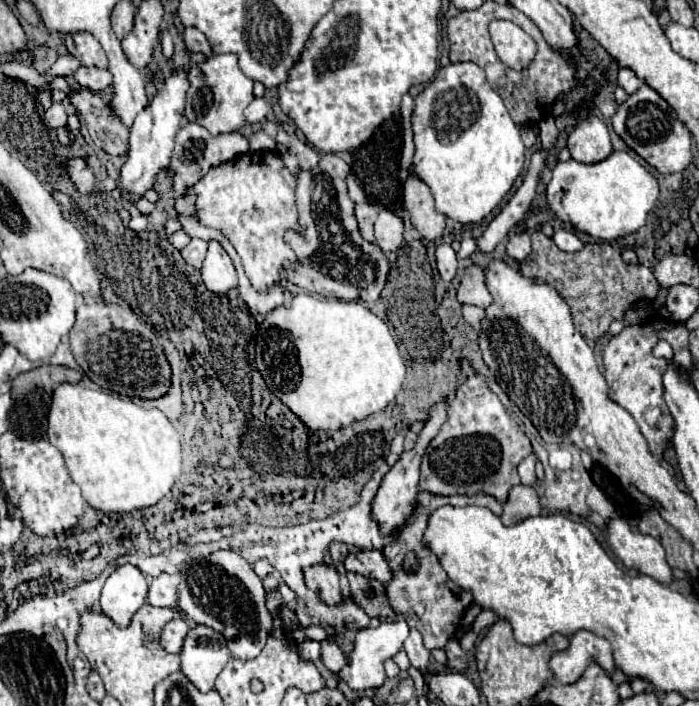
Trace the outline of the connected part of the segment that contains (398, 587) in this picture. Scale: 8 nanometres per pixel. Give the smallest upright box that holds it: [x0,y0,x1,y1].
[382,494,502,650]

